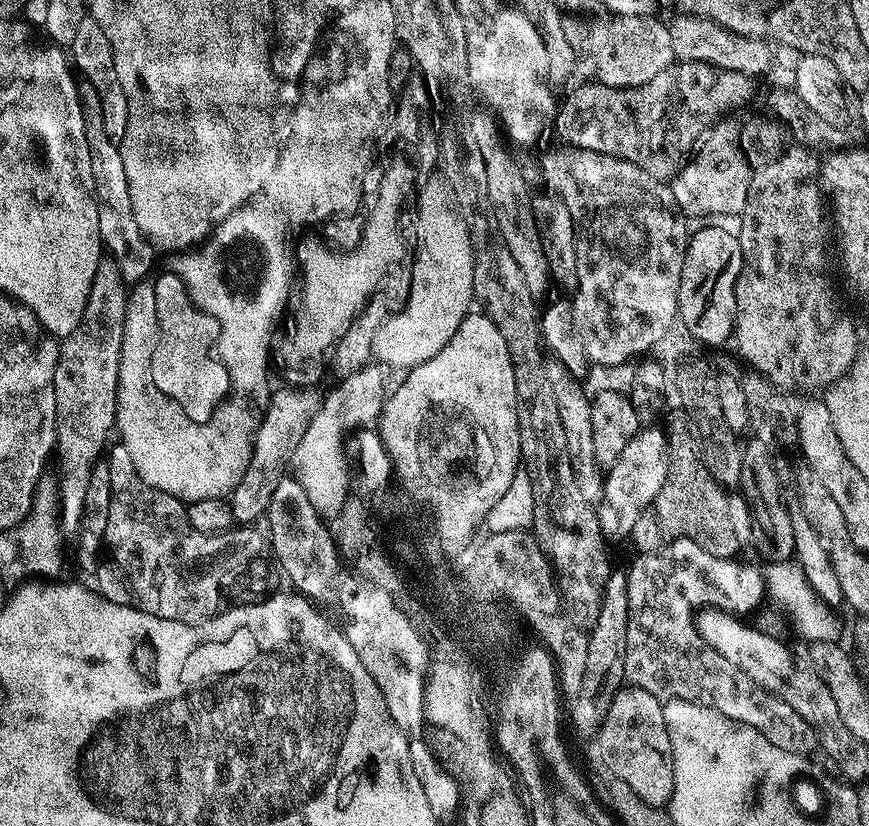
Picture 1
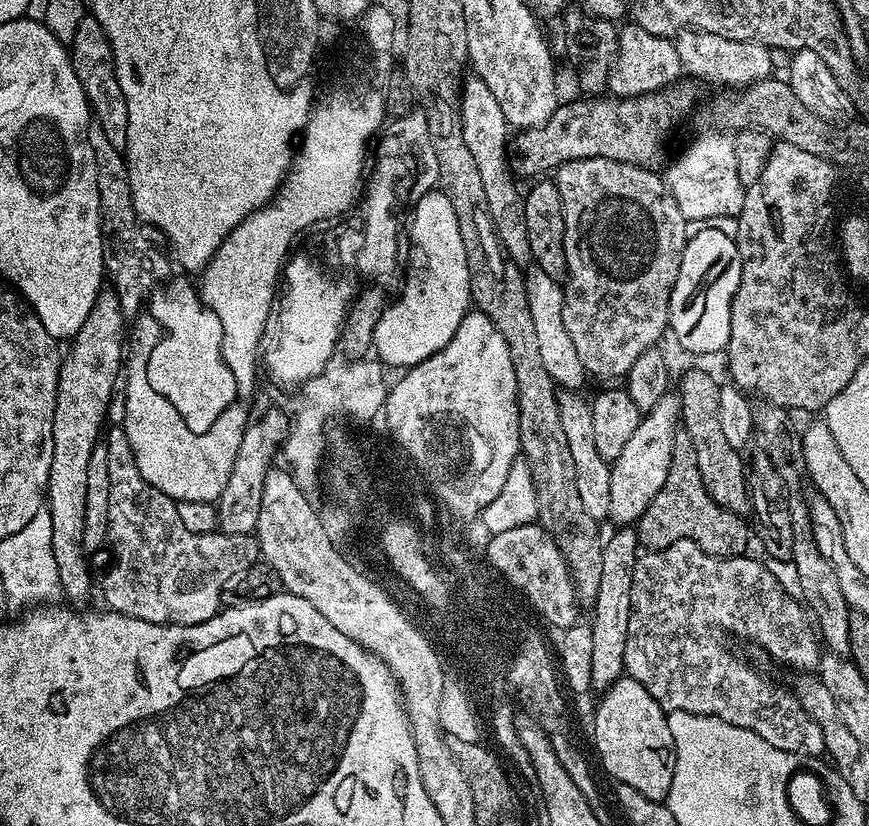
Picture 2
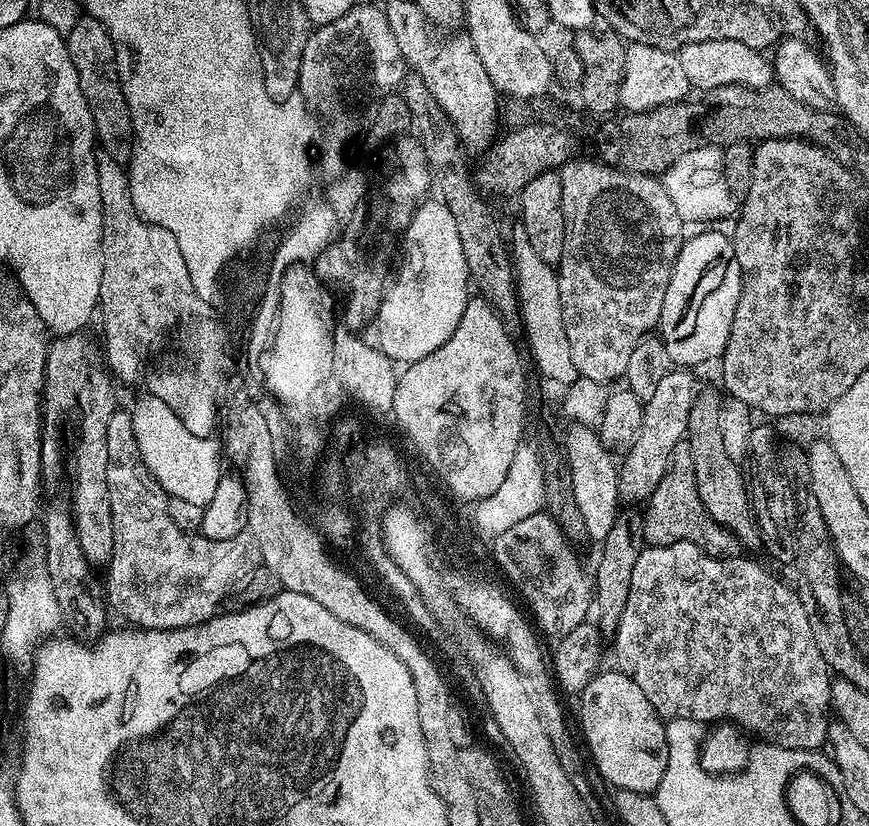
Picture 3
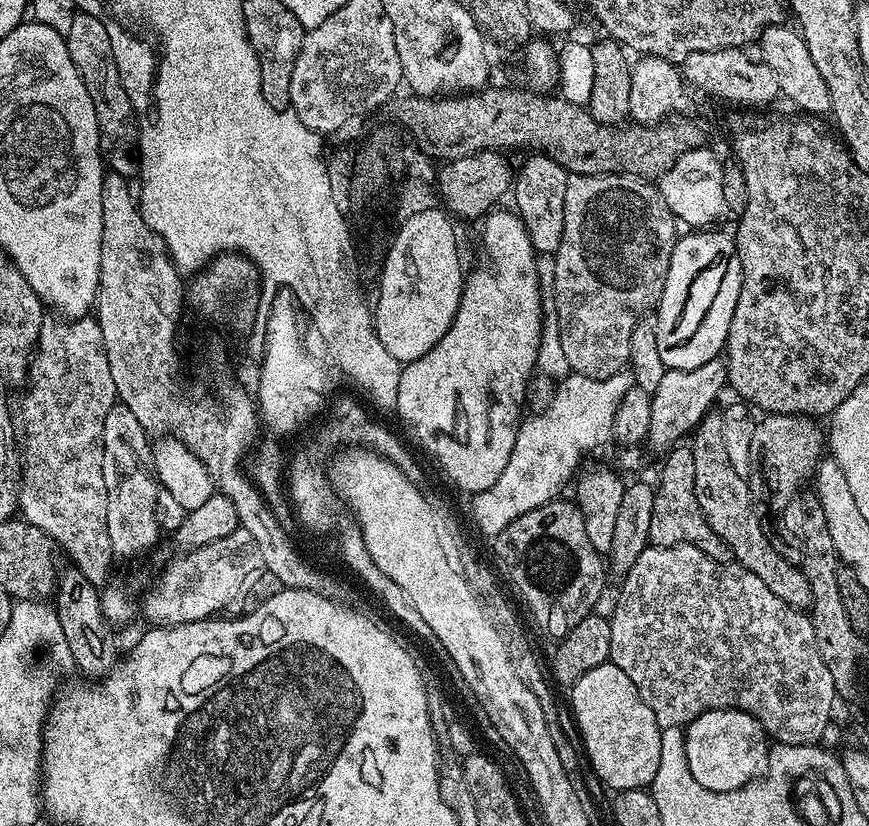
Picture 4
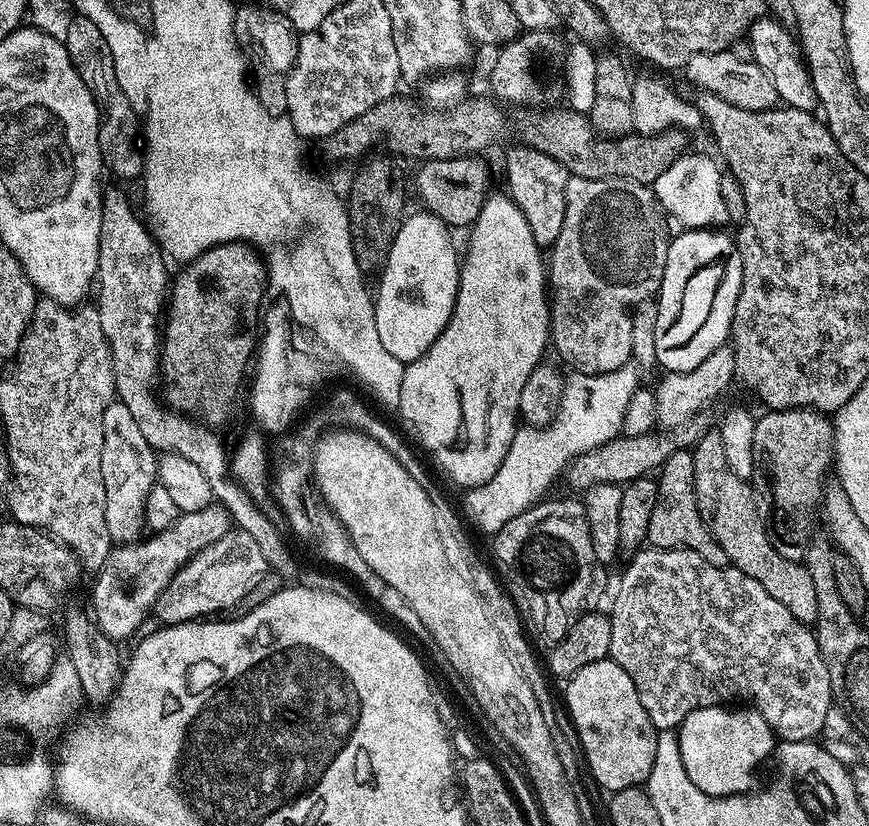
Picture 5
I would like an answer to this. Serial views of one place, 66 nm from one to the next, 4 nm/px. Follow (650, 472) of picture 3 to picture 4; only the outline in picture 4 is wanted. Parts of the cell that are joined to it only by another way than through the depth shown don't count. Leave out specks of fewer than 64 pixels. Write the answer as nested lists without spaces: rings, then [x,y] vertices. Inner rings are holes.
[[[717,358],[706,362],[702,366],[698,366],[698,370],[674,370],[669,368],[662,374],[662,382],[659,383],[658,388],[650,393],[652,401],[650,402],[650,430],[648,431],[647,443],[653,444],[656,448],[667,450],[680,440],[684,435],[687,437],[689,433],[695,429],[696,425],[704,419],[707,413],[715,404],[716,395],[719,394],[723,388],[726,388],[726,381],[728,378],[728,365],[723,359]]]

